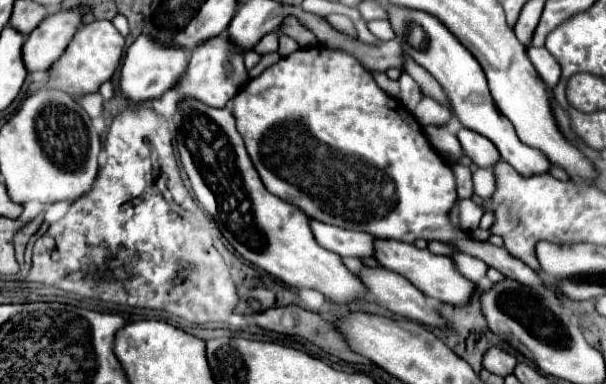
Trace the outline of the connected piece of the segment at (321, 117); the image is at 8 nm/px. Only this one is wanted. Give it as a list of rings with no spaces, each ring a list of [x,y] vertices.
[[[323,46],[301,48],[269,66],[261,76],[249,80],[233,98],[233,116],[265,188],[281,200],[297,206],[311,220],[399,242],[413,242],[417,238],[425,238],[427,242],[449,242],[455,244],[459,252],[475,256],[499,270],[505,278],[517,280],[539,294],[549,290],[535,270],[513,258],[505,248],[475,242],[467,232],[451,226],[447,214],[455,204],[457,194],[447,160],[443,160],[427,142],[417,118],[411,116],[399,100],[385,94],[373,76],[361,70],[353,56],[337,54]]]

